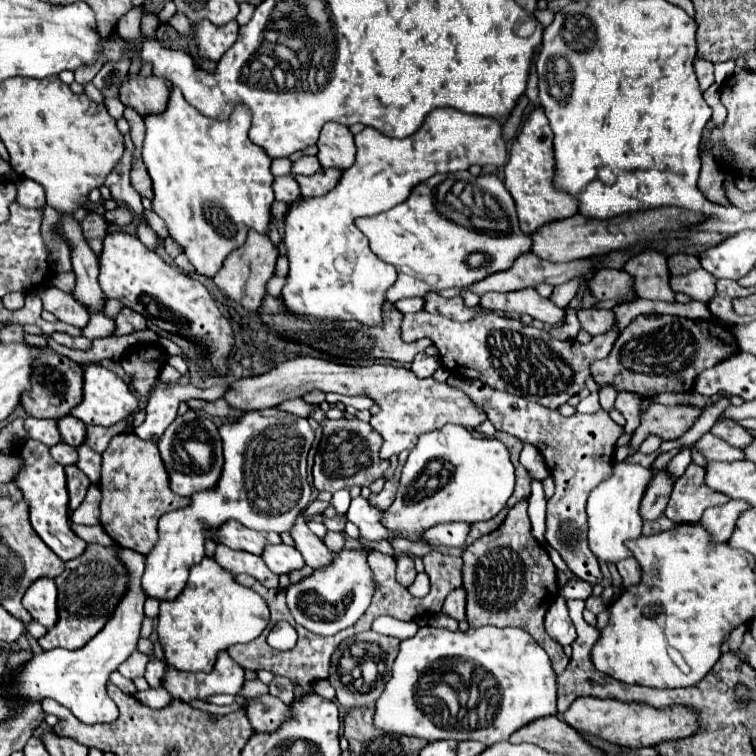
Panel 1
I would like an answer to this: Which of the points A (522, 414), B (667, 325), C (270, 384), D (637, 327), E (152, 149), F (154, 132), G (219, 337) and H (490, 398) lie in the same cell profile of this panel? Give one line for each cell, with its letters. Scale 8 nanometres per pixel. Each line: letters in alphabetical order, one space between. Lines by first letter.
A H
B D
C
E F
G

